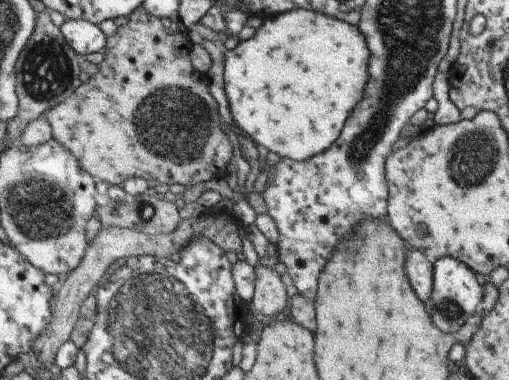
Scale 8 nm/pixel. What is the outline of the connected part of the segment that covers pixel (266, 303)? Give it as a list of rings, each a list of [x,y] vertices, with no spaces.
[[[256,266],[257,281],[254,299],[250,305],[250,315],[262,314],[273,316],[286,309],[288,293],[282,281],[282,273],[275,271],[274,267]]]

